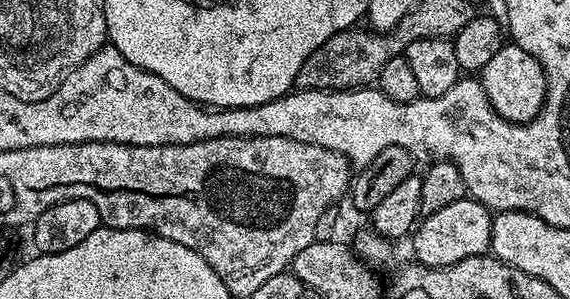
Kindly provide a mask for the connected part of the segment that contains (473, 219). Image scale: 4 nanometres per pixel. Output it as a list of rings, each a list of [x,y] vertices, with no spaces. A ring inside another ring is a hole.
[[[469,197],[455,201],[453,205],[444,205],[444,209],[436,209],[436,213],[421,220],[413,232],[413,258],[423,267],[447,267],[468,257],[487,254],[490,251],[491,218],[489,207]]]

